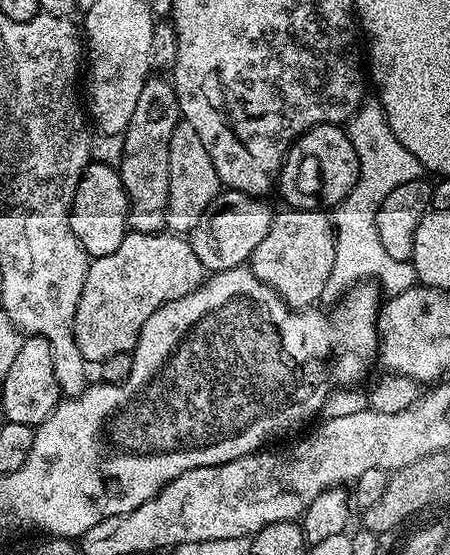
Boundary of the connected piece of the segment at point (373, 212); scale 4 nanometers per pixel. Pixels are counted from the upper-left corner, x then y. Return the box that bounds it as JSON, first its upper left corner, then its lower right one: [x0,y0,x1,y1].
[324,97,426,296]

